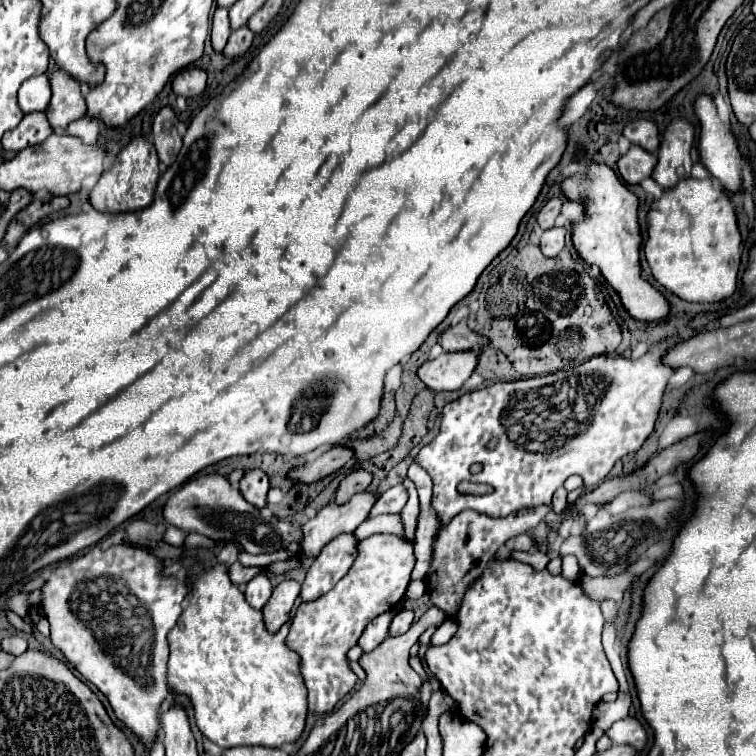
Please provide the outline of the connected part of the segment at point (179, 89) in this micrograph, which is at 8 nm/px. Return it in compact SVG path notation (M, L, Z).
M187 67L185 71L179 71L175 75L175 79L173 79L173 91L175 91L175 95L195 97L195 95L203 93L205 81L207 81L207 73L203 69Z

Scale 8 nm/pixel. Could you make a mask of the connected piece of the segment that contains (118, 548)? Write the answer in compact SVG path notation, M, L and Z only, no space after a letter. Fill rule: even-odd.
M129 543L113 545L107 551L99 547L87 549L69 561L57 565L51 579L43 587L43 609L51 623L51 641L67 657L67 661L91 681L115 711L115 717L133 731L145 749L151 749L159 735L159 707L169 695L167 687L167 631L181 615L181 601L187 595L183 581L161 577L163 565L157 557L131 547Z

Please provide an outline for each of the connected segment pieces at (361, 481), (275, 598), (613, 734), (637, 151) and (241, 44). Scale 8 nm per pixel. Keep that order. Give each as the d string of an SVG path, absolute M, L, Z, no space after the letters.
M363 469L351 471L351 473L345 475L343 481L339 483L339 489L337 489L337 495L335 495L335 503L337 503L337 505L343 505L343 503L347 503L355 493L367 491L371 479L373 479L373 475L371 475L369 471L363 471Z
M285 579L277 587L273 587L271 599L261 609L265 627L271 633L277 633L281 629L281 625L285 625L289 621L291 607L293 607L293 603L295 603L295 599L299 595L299 589L301 589L301 585L297 581L293 581L293 579Z
M627 717L623 721L613 723L613 727L607 731L609 739L617 745L631 745L635 751L641 751L647 743L647 733L641 727L641 723L633 717Z
M631 145L631 149L625 155L619 157L617 169L619 169L623 181L633 185L633 183L639 183L645 177L651 177L655 163L657 163L655 155L651 155L649 151L641 149L637 145Z
M239 27L237 31L231 33L231 37L223 49L223 55L225 57L243 55L251 47L251 41L253 41L253 31L249 31L249 27Z

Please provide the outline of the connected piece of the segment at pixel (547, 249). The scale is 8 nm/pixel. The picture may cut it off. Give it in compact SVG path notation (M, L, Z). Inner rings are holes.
M553 227L541 235L541 251L545 257L559 255L559 251L565 247L565 233L565 227Z

